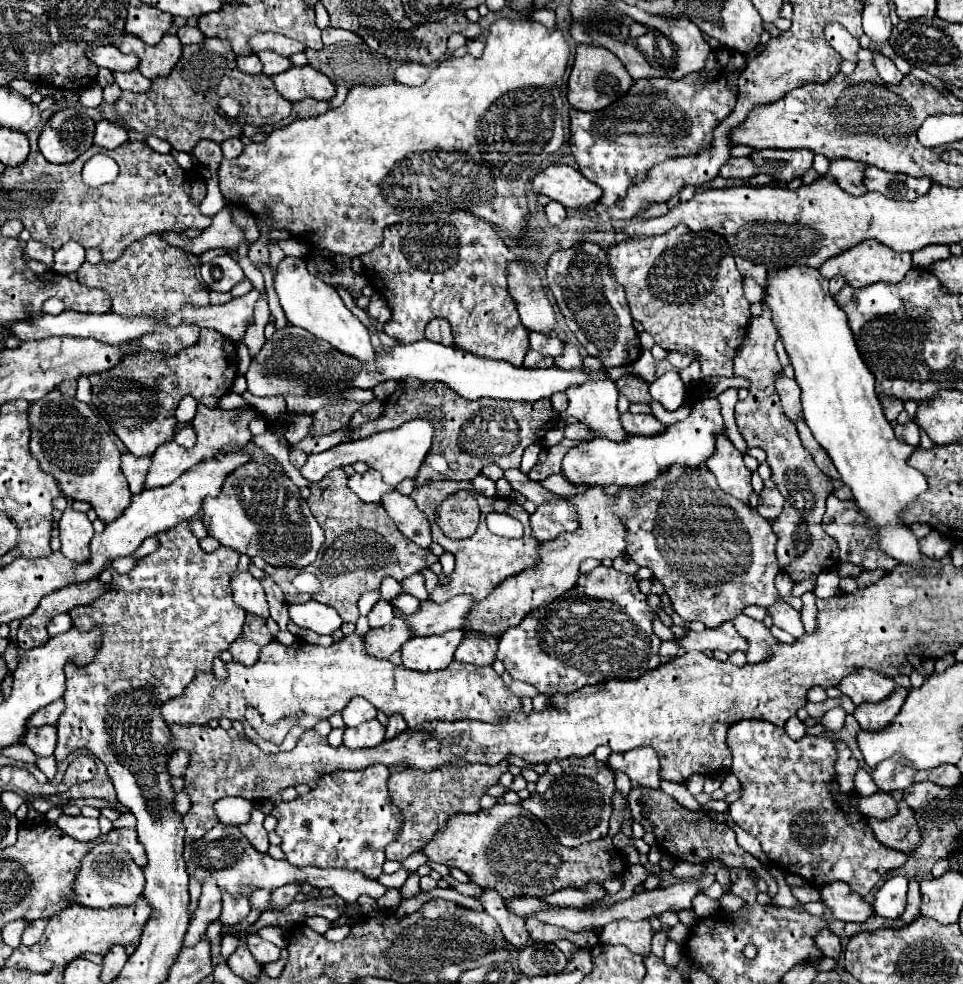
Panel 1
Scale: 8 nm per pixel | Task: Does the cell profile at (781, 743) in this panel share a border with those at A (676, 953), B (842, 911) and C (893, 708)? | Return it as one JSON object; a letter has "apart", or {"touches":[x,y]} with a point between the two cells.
{"A":"apart","B":{"touches":[846,883]},"C":{"touches":[857,721]}}

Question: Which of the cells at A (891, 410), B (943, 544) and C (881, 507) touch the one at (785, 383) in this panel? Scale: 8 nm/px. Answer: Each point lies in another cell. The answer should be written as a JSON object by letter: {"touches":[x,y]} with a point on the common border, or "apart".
{"A":"apart","B":"apart","C":{"touches":[799,395]}}

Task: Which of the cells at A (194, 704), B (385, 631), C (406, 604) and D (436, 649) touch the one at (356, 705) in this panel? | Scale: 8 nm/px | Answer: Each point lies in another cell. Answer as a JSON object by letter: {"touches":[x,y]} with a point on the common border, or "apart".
{"A":{"touches":[364,699]},"B":"apart","C":"apart","D":"apart"}

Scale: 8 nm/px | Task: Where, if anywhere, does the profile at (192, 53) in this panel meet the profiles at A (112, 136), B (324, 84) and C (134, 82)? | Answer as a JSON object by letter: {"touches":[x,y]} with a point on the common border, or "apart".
{"A":{"touches":[123,126]},"B":{"touches":[278,92]},"C":{"touches":[139,91]}}

